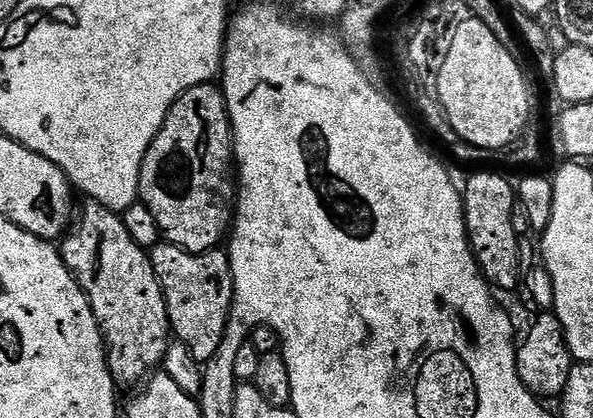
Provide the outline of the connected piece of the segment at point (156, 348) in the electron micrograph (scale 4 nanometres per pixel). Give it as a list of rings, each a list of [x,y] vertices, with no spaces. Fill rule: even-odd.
[[[87,200],[85,204],[83,209],[81,206],[80,216],[72,232],[61,242],[60,252],[64,263],[77,279],[78,286],[86,292],[98,320],[98,328],[102,330],[102,339],[110,362],[110,373],[115,382],[122,386],[136,380],[137,377],[145,378],[151,370],[165,362],[168,334],[171,332],[170,320],[166,314],[166,300],[156,271],[150,262],[149,252],[140,248],[136,239],[128,235],[128,227],[124,227],[121,216],[98,204],[97,201]]]

